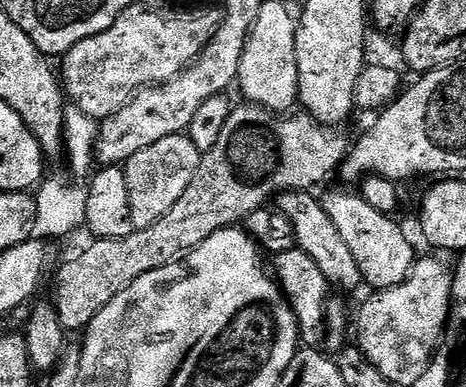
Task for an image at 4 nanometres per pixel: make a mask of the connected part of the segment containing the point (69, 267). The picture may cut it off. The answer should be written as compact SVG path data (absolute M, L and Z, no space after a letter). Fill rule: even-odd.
M243 103L240 109L239 106L232 108L229 123L225 123L225 128L221 130L221 139L217 139L213 151L200 156L197 175L193 175L193 183L185 187L185 195L177 199L177 203L164 217L157 219L153 227L136 229L134 233L121 239L92 240L92 245L84 253L77 254L72 261L67 261L60 267L59 274L55 277L53 304L64 330L86 330L91 320L114 297L121 295L121 291L125 291L129 283L141 279L141 275L149 271L157 271L161 267L172 265L179 258L187 256L192 249L205 243L209 235L246 222L250 213L274 202L280 193L294 189L314 190L314 185L321 184L334 169L336 172L348 155L349 140L347 141L345 134L339 132L343 131L322 125L320 121L314 121L310 115L302 111L280 115L250 103Z

